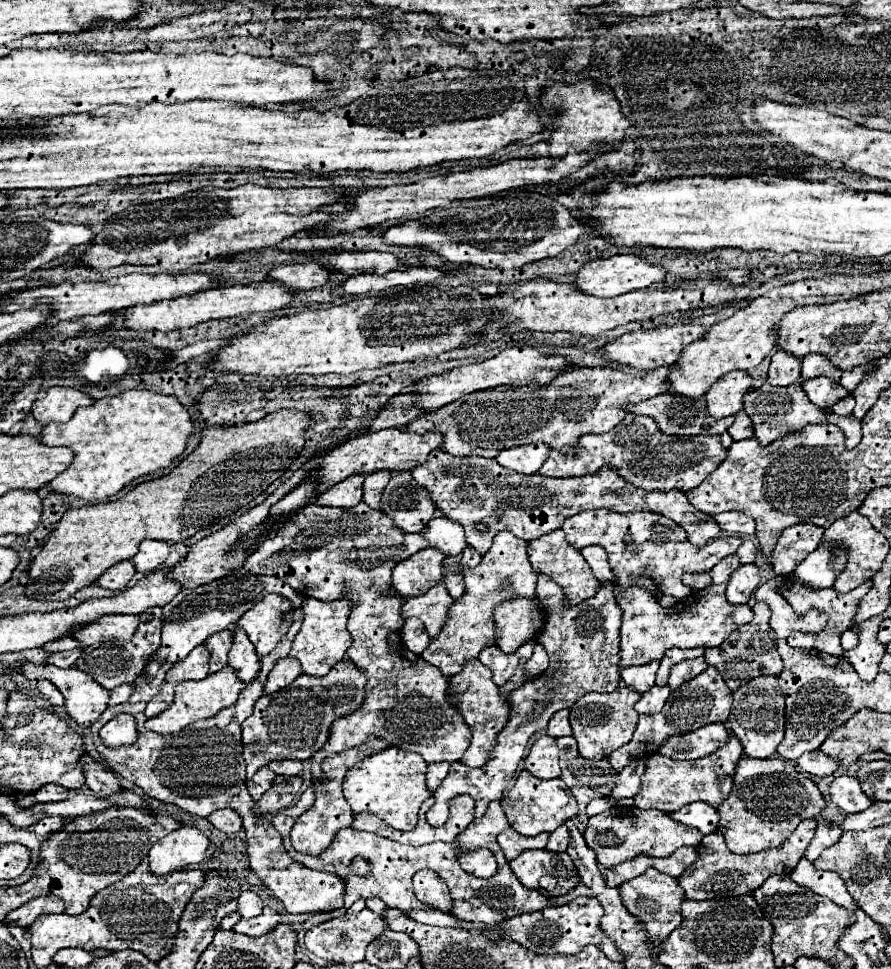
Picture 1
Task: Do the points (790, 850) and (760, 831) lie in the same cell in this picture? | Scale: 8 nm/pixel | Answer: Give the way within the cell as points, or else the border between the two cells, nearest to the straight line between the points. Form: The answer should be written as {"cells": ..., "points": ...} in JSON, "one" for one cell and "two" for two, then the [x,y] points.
{"cells":"two","points":[[746,855],[758,853],[762,850],[771,850],[776,848],[776,846],[782,845],[790,837],[790,834],[794,833],[798,824],[800,824]]}

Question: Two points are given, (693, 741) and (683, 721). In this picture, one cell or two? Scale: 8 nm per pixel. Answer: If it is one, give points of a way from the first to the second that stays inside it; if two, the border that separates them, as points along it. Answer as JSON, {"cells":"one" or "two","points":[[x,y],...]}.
{"cells":"two","points":[[659,753],[659,747],[673,735],[687,734],[710,724],[727,723]]}

